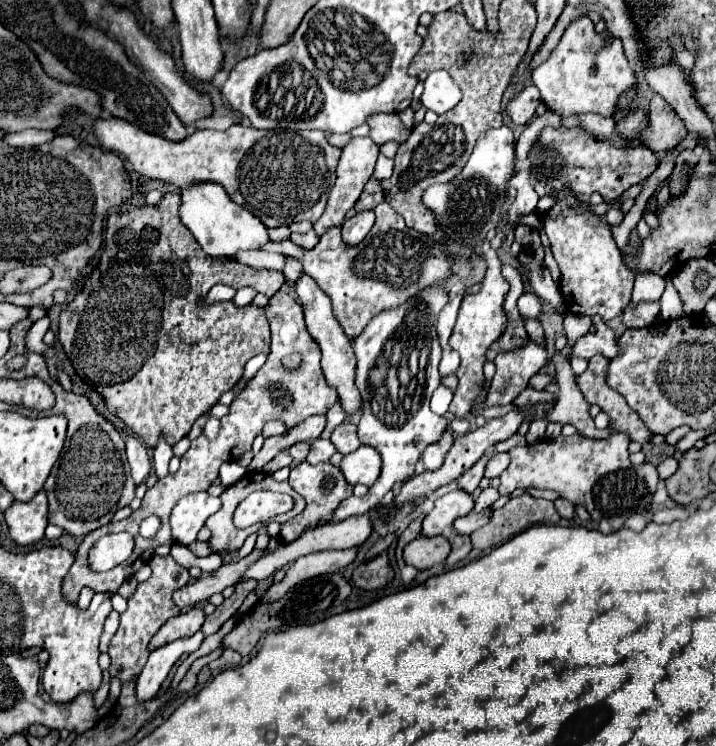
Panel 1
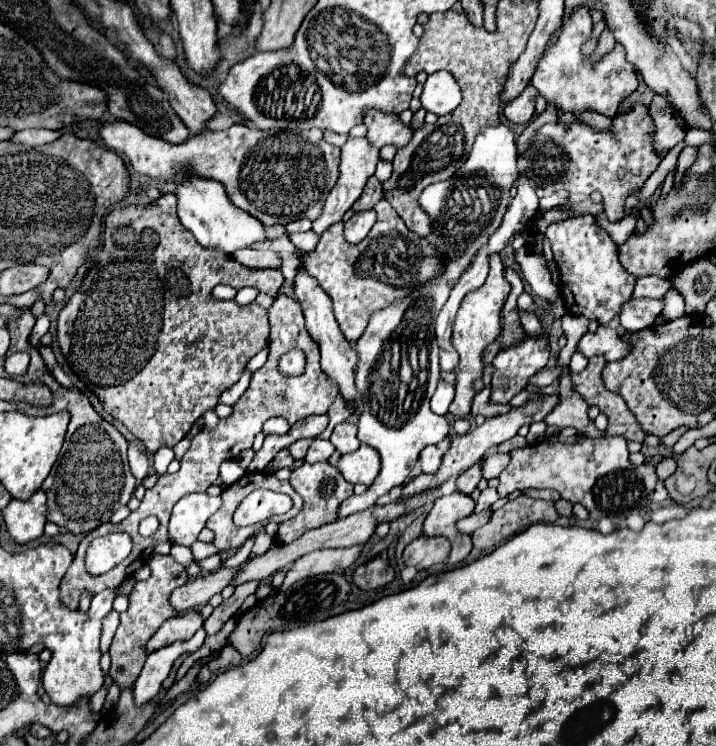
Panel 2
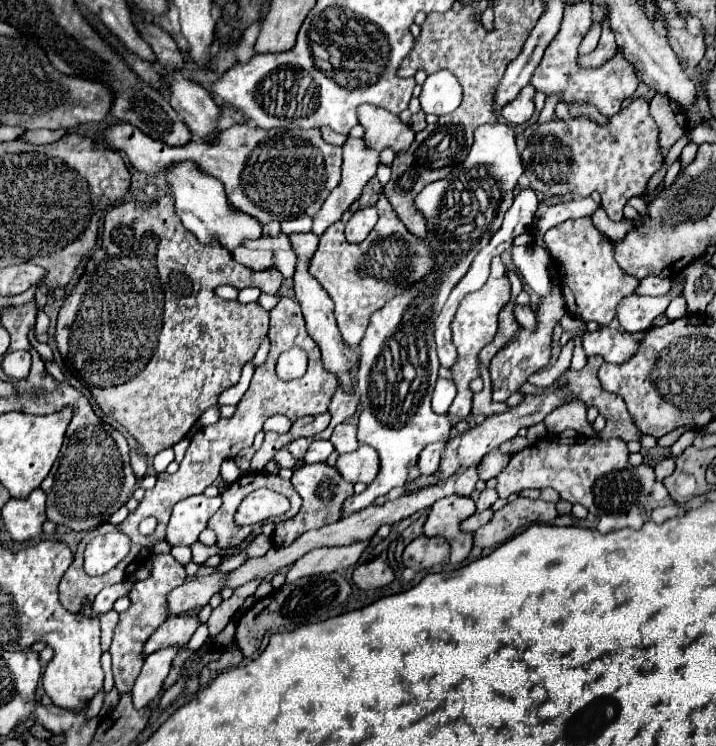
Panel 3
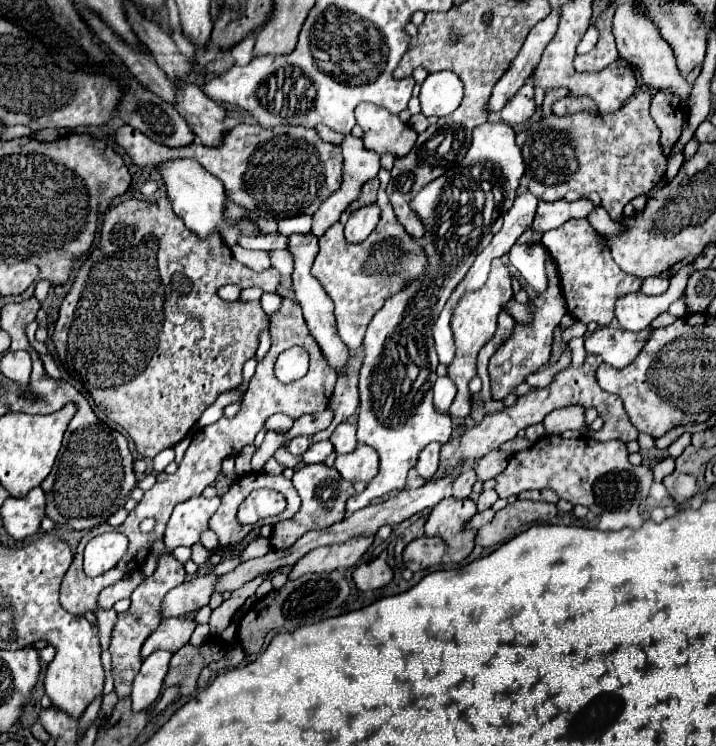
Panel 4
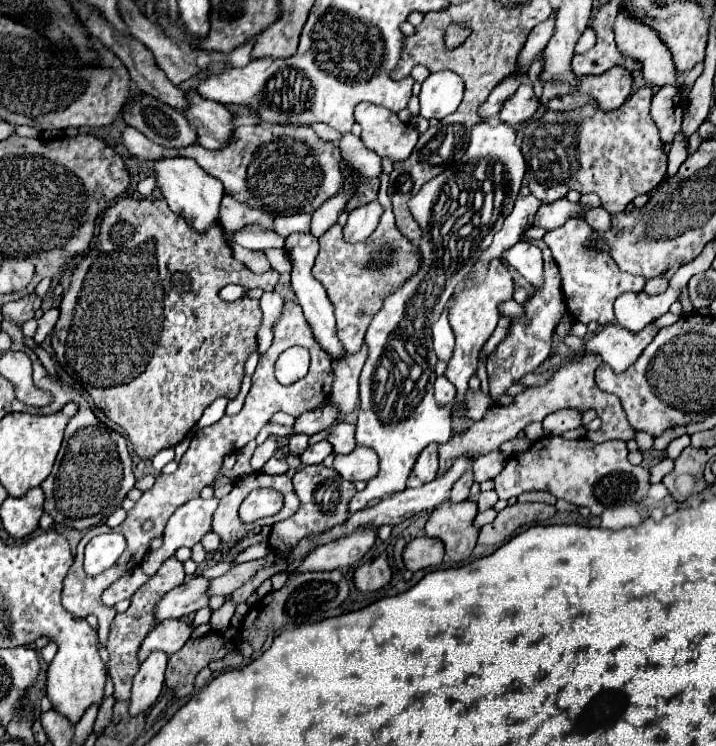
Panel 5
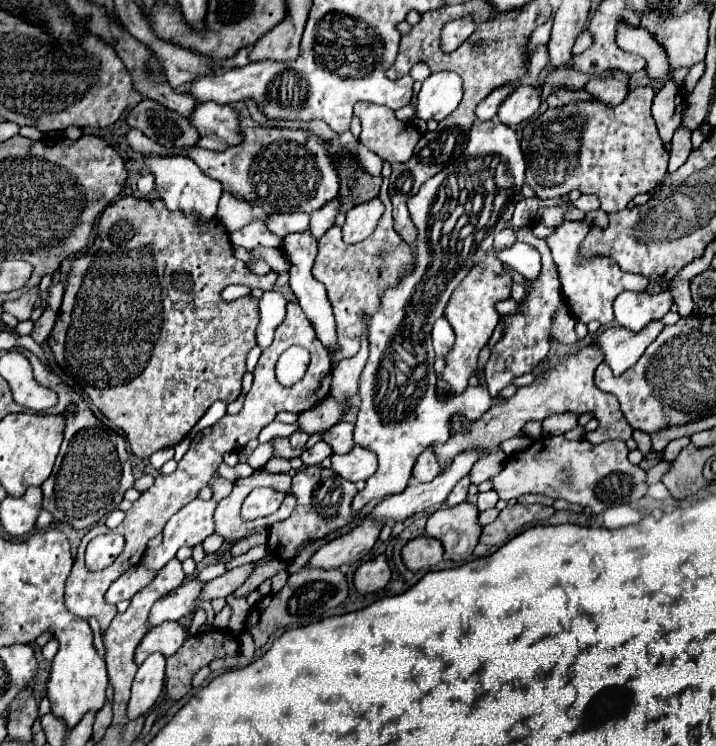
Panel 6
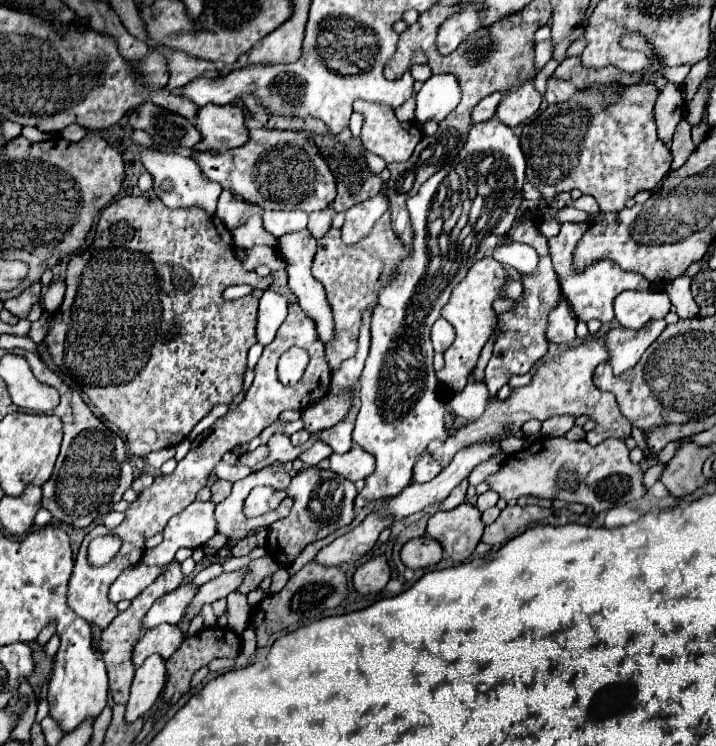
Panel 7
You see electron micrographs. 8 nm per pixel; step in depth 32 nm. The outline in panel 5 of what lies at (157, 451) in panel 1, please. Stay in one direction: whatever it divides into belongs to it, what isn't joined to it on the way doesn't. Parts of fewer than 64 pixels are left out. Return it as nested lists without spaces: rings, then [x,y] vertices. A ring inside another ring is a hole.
[[[174,448],[164,450],[164,452],[158,452],[158,454],[152,458],[152,466],[154,466],[154,470],[160,472],[160,470],[170,462],[170,458],[174,458]]]

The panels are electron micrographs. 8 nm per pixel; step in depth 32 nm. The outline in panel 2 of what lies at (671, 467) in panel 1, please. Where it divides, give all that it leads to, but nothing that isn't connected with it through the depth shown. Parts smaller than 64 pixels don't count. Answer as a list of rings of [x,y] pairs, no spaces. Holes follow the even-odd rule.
[[[664,458],[658,466],[656,466],[656,472],[658,472],[658,478],[660,480],[666,480],[668,476],[672,476],[676,470],[676,460],[674,458]]]

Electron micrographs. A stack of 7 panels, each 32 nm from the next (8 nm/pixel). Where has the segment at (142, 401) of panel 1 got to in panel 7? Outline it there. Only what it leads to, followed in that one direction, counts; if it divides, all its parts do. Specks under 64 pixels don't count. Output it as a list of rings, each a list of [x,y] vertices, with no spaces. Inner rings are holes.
[[[126,196],[126,198],[112,202],[108,208],[104,208],[104,212],[100,214],[100,220],[96,226],[96,236],[94,236],[92,244],[88,248],[84,248],[84,252],[78,252],[70,258],[70,264],[66,270],[66,296],[64,296],[60,310],[54,312],[52,328],[50,328],[44,344],[48,346],[56,366],[66,376],[70,376],[70,372],[72,372],[72,378],[80,384],[80,388],[90,398],[90,402],[100,410],[100,414],[106,420],[110,420],[114,426],[118,426],[118,430],[126,436],[130,452],[138,458],[146,458],[150,452],[180,444],[190,434],[190,430],[210,412],[210,408],[214,404],[218,404],[218,402],[230,404],[234,400],[234,396],[238,396],[242,392],[242,378],[246,372],[246,354],[248,354],[250,346],[256,344],[258,300],[252,296],[244,296],[244,298],[228,302],[222,298],[222,292],[224,292],[224,288],[228,288],[232,284],[248,284],[252,288],[270,288],[270,282],[272,282],[272,276],[260,278],[256,272],[246,272],[242,268],[242,260],[238,260],[234,256],[234,244],[232,244],[230,230],[216,215],[206,216],[198,208],[170,210],[158,198]]]

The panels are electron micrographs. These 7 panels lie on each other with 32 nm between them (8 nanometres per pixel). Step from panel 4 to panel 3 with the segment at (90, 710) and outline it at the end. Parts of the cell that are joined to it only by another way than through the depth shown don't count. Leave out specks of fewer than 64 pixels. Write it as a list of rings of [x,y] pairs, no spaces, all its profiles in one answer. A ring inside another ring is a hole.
[[[100,690],[90,702],[88,702],[88,710],[86,710],[86,716],[90,716],[90,718],[96,718],[98,716],[98,712],[100,712],[100,708],[102,708],[102,702],[104,702],[104,690]]]

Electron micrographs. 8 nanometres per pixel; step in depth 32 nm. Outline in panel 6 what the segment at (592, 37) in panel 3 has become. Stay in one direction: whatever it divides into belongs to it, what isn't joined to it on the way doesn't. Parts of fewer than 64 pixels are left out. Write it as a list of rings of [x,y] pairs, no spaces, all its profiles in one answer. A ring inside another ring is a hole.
[[[584,30],[584,32],[578,36],[578,40],[576,40],[574,48],[572,48],[572,54],[582,54],[582,52],[584,52],[584,50],[588,50],[592,44],[594,44],[592,34],[590,34],[588,30]]]

